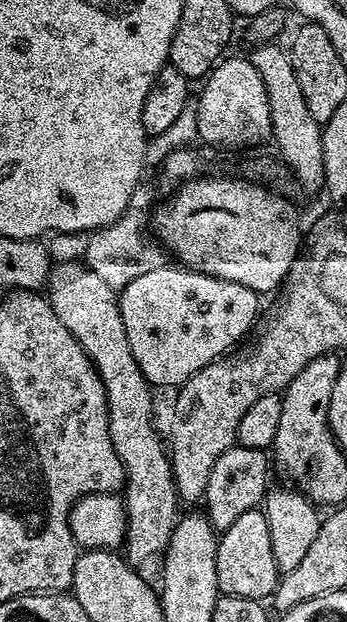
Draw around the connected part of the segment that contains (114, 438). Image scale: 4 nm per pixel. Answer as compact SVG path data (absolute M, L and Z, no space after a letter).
M77 261L77 263L57 263L52 264L49 272L49 281L47 284L47 298L51 309L55 313L55 317L59 317L59 321L63 321L63 325L67 325L67 333L71 333L71 337L75 337L75 341L79 341L79 345L87 353L87 357L95 365L95 369L101 378L101 384L105 390L105 403L109 406L109 440L115 449L115 453L119 457L119 461L125 470L125 486L123 488L123 498L125 500L125 541L123 544L124 554L127 556L128 562L134 568L145 569L148 563L153 563L164 556L167 545L171 541L171 533L175 529L179 518L179 500L177 498L177 482L173 479L173 464L171 456L167 450L166 444L163 442L163 435L157 432L157 427L153 424L153 395L150 383L143 377L143 373L139 369L139 365L135 365L135 357L131 357L131 345L127 345L127 329L123 329L123 317L121 316L121 305L119 302L118 292L111 286L107 285L107 281L103 281L103 277L85 266L84 262Z

